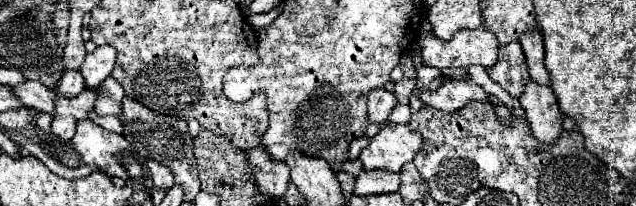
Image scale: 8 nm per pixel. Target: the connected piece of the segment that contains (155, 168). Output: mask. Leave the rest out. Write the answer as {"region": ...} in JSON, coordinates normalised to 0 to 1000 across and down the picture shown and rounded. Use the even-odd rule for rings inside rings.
{"region":[[[231,772],[230,801],[237,840],[245,917],[267,917],[274,898],[274,869],[270,869],[270,840],[267,840],[264,811],[248,801],[248,786],[239,772]]]}

